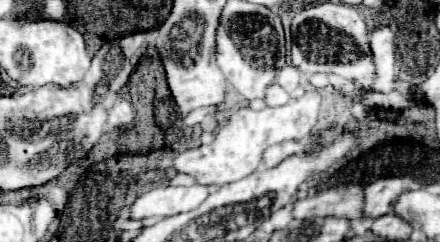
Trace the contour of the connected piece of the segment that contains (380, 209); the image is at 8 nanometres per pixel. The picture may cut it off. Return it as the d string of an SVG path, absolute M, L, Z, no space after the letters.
M411 176L381 177L365 186L364 217L375 219L385 214L395 214L393 201L408 190L408 184L413 182Z

